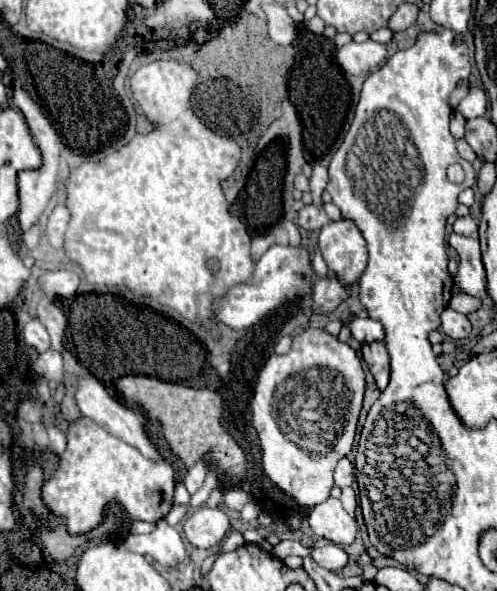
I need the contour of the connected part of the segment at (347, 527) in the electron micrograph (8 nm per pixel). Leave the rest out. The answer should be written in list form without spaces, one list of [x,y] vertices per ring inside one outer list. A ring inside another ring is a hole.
[[[328,497],[326,501],[312,507],[308,513],[308,523],[318,537],[330,539],[332,543],[348,545],[356,539],[356,519],[346,513],[340,499],[334,497]]]

